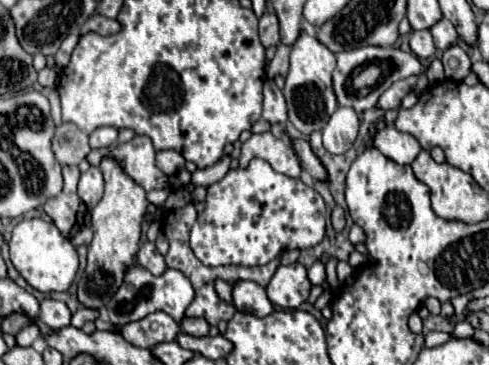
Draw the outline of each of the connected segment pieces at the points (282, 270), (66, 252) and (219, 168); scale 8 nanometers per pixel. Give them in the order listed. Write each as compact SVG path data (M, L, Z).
M301 264L279 266L273 274L267 294L275 306L283 308L297 308L301 306L311 290L311 282L307 278L307 270Z
M29 218L19 222L13 228L9 250L17 272L39 292L65 292L75 280L79 268L75 246L61 236L53 222L45 222L43 218Z
M224 155L215 166L211 168L197 168L191 176L191 182L195 186L211 186L215 182L219 182L227 172L229 172L230 155Z

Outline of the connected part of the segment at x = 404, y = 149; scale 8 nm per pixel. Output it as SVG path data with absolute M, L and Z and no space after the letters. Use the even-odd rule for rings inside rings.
M397 130L377 132L375 148L399 164L411 164L417 158L417 154L421 152L421 146L415 136L409 136L405 132L397 132Z

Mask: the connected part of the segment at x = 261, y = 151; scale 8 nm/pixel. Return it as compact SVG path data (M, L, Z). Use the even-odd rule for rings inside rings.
M271 132L253 134L243 144L241 156L239 156L239 166L247 168L253 158L267 160L275 172L287 174L291 178L299 178L301 170L303 170L297 154L293 152L293 148L285 140L275 138Z

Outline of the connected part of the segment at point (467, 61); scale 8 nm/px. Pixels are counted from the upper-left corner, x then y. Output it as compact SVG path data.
M453 44L443 52L443 66L445 66L445 76L449 80L465 80L467 74L471 72L471 58L467 56L467 52Z

